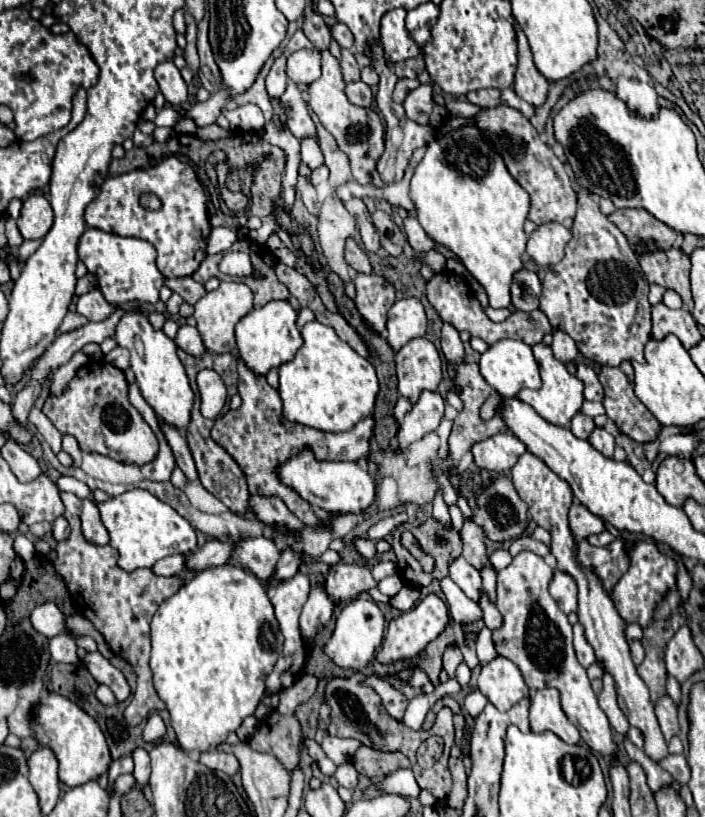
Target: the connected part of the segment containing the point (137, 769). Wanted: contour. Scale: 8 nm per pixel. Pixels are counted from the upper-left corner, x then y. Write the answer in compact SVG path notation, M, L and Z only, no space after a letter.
M136 748L132 752L132 760L134 760L134 778L136 778L136 788L144 790L144 786L148 786L150 780L150 758L148 752L144 748Z

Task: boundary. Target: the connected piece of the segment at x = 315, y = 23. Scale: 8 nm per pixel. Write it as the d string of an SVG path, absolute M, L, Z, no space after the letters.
M316 12L308 14L304 18L304 28L302 30L308 36L308 40L314 44L316 50L322 52L322 50L330 48L332 36L330 36L330 30L328 30L328 26L326 26L326 22L324 22L324 18L320 14L316 14Z

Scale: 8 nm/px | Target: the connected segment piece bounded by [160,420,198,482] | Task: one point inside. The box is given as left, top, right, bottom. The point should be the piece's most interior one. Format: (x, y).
(176, 439)

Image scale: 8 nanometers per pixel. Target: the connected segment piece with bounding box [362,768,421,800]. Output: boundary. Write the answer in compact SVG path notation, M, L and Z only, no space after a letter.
M411 768L399 769L387 776L380 784L367 788L362 794L362 800L385 794L400 794L418 798L420 790Z

